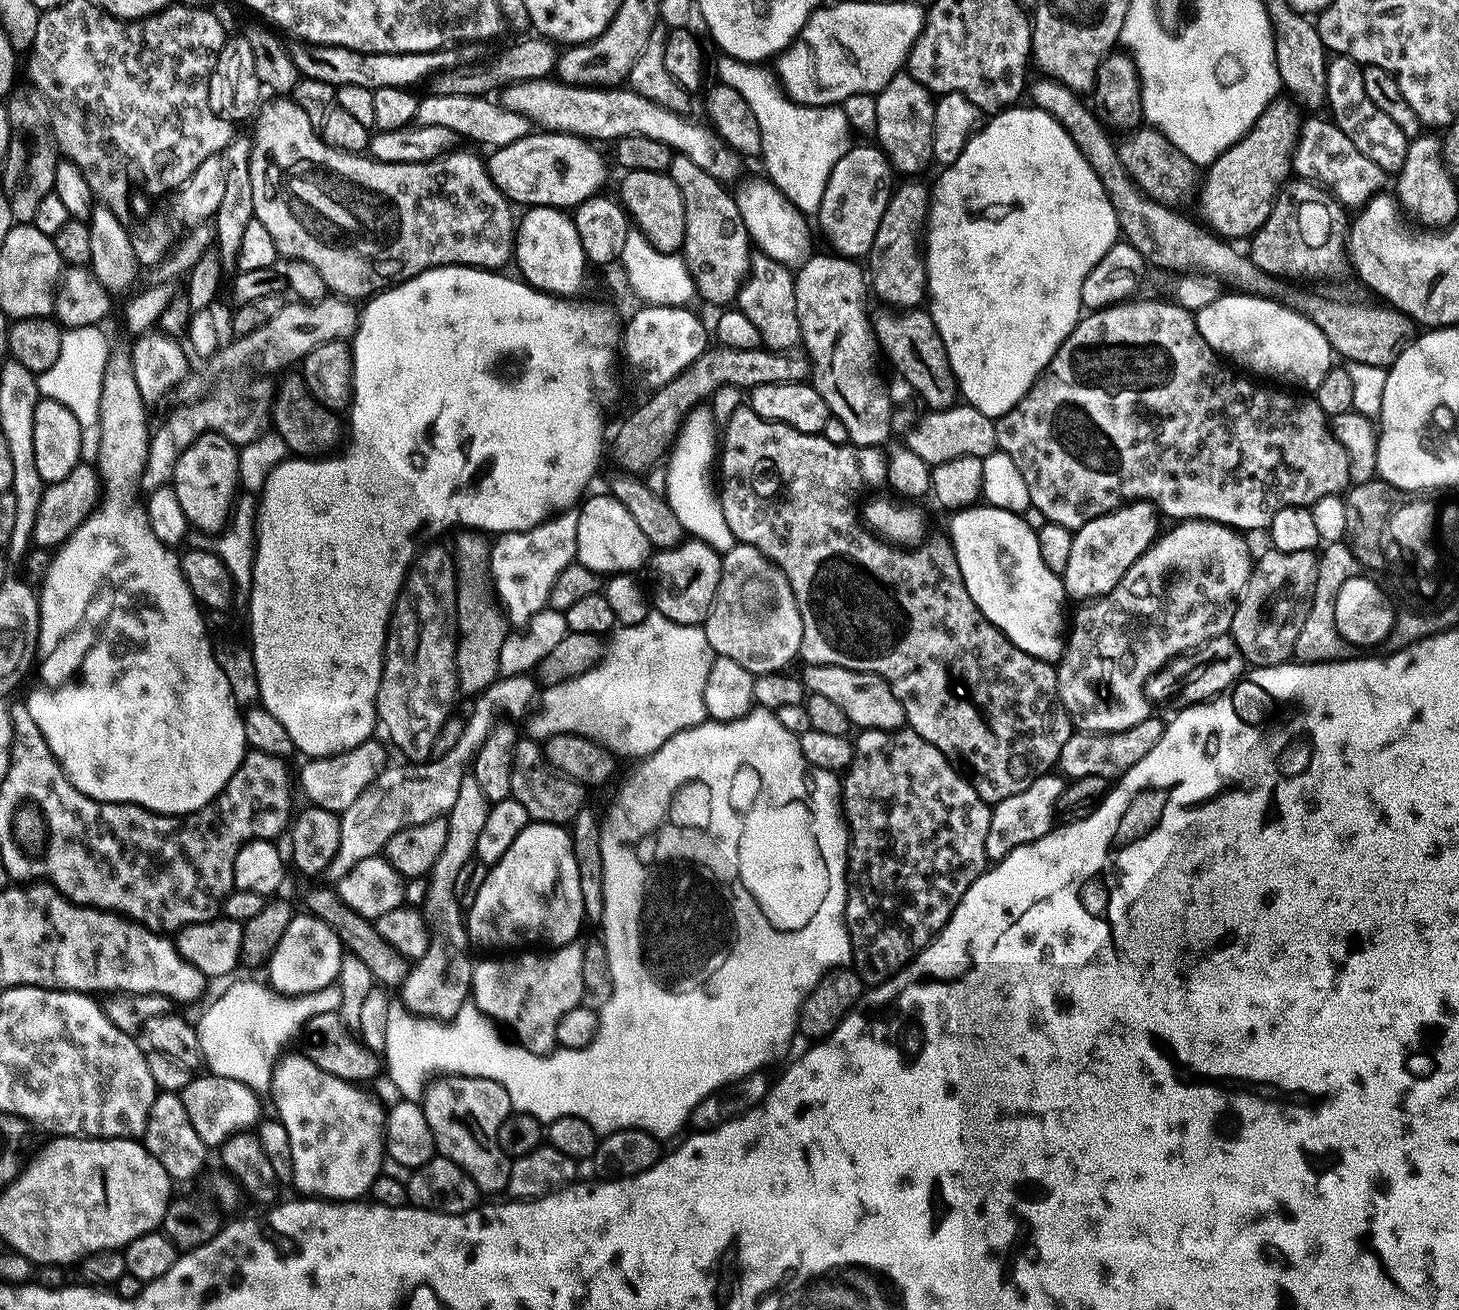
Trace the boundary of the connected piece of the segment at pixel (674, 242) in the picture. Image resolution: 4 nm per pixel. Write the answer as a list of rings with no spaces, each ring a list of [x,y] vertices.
[[[638,170],[628,172],[620,184],[619,203],[628,214],[635,231],[643,234],[646,242],[659,252],[679,253],[684,246],[686,234],[686,206],[682,206],[682,194],[667,172]]]

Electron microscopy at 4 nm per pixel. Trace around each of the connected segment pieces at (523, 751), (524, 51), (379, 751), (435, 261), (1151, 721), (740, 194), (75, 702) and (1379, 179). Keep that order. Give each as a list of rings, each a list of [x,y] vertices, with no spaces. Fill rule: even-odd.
[[[531,738],[517,739],[514,750],[514,762],[510,770],[511,799],[522,802],[529,821],[538,824],[571,825],[579,812],[585,811],[584,795],[586,789],[582,784],[575,784],[569,776],[561,776],[548,765],[544,749]]]
[[[543,38],[524,40],[521,44],[512,44],[501,50],[497,56],[484,60],[481,64],[467,64],[461,62],[452,68],[444,68],[435,72],[426,81],[427,95],[429,96],[488,96],[497,90],[503,90],[509,84],[526,82],[527,80],[543,80],[553,75],[556,67],[557,49]],[[553,48],[553,49],[552,49]],[[496,88],[496,89],[495,89]]]
[[[367,740],[333,756],[305,759],[305,764],[300,768],[300,780],[298,776],[299,791],[301,788],[317,808],[325,808],[337,814],[344,812],[354,803],[354,798],[358,798],[358,794],[362,794],[362,790],[366,790],[366,786],[370,786],[370,782],[374,782],[380,771],[389,763],[389,749],[384,749],[378,740]]]
[[[268,98],[261,103],[250,129],[252,149],[250,150],[250,187],[254,190],[254,219],[266,226],[270,238],[274,238],[274,246],[281,257],[291,260],[310,262],[318,274],[322,274],[322,282],[329,293],[353,302],[358,298],[371,297],[383,292],[385,287],[393,282],[403,282],[412,276],[422,274],[431,268],[442,268],[446,264],[462,264],[470,268],[485,270],[503,269],[503,264],[514,256],[514,216],[513,205],[500,193],[498,186],[494,186],[488,174],[485,161],[480,160],[472,152],[457,150],[447,156],[440,156],[425,164],[384,164],[380,160],[373,160],[364,154],[343,152],[340,148],[329,148],[325,145],[321,133],[310,126],[310,118],[290,98]]]
[[[1149,714],[1138,726],[1130,726],[1130,730],[1121,732],[1081,732],[1073,731],[1071,738],[1062,746],[1062,754],[1058,765],[1059,771],[1065,777],[1077,780],[1087,776],[1097,776],[1111,781],[1113,778],[1123,776],[1130,766],[1142,762],[1150,750],[1158,743],[1158,738],[1162,738],[1165,721],[1159,720],[1156,714]]]
[[[767,178],[761,180],[739,181],[740,189],[735,189],[736,205],[742,214],[742,222],[746,222],[748,239],[756,244],[763,255],[774,258],[779,264],[799,266],[813,255],[812,232],[808,229],[809,217],[805,216],[772,185]]]
[[[109,351],[106,368],[102,374],[102,398],[100,399],[100,445],[96,448],[95,467],[102,481],[102,495],[95,508],[86,519],[70,534],[63,544],[55,549],[52,561],[44,572],[44,585],[39,585],[38,599],[40,601],[40,639],[39,647],[43,649],[42,660],[53,664],[60,672],[44,672],[40,676],[40,684],[32,688],[32,693],[26,697],[30,710],[30,718],[42,730],[42,738],[46,738],[46,746],[59,762],[60,769],[66,778],[82,794],[102,801],[103,804],[137,804],[151,812],[161,812],[163,816],[189,816],[191,812],[202,810],[230,782],[234,770],[244,761],[244,756],[250,747],[244,729],[244,717],[235,702],[230,690],[229,679],[215,661],[213,637],[208,637],[208,628],[204,625],[205,613],[197,604],[186,578],[182,574],[180,556],[169,545],[163,544],[154,534],[150,526],[148,509],[142,499],[140,483],[146,470],[148,457],[148,441],[150,439],[150,424],[148,428],[149,409],[142,402],[142,394],[138,394],[138,382],[134,379],[131,351]]]
[[[1320,117],[1305,119],[1300,126],[1300,141],[1296,144],[1296,153],[1292,155],[1293,173],[1301,180],[1319,181],[1327,191],[1331,192],[1345,209],[1359,210],[1372,199],[1385,191],[1386,174],[1382,166],[1377,166],[1338,130],[1331,119]]]

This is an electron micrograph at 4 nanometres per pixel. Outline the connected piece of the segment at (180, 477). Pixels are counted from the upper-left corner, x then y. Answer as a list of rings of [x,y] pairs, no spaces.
[[[207,432],[186,446],[182,458],[178,458],[170,487],[178,494],[182,514],[186,514],[195,531],[197,528],[200,532],[219,534],[228,527],[240,488],[239,457],[237,445],[231,444],[221,432]]]

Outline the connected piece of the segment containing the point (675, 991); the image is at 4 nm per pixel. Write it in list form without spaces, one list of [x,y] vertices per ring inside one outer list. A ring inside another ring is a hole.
[[[756,706],[742,718],[730,722],[705,719],[703,724],[674,734],[674,738],[658,746],[654,754],[643,757],[637,764],[640,765],[617,790],[600,825],[604,879],[602,943],[610,962],[612,993],[598,1010],[600,1021],[595,1038],[584,1048],[557,1047],[541,1054],[531,1052],[523,1044],[509,1039],[496,1021],[491,1020],[475,1002],[465,1002],[447,1022],[416,1016],[402,1002],[392,1002],[387,1015],[382,1060],[386,1065],[386,1076],[388,1072],[393,1086],[400,1091],[399,1095],[403,1099],[419,1101],[429,1078],[436,1073],[486,1078],[498,1082],[498,1086],[506,1090],[515,1111],[530,1114],[541,1122],[573,1116],[582,1118],[597,1134],[637,1128],[664,1142],[667,1136],[674,1135],[680,1127],[688,1124],[689,1114],[694,1106],[698,1106],[698,1102],[702,1102],[702,1098],[713,1095],[728,1084],[735,1084],[737,1080],[744,1080],[750,1074],[767,1069],[767,1064],[782,1059],[784,1051],[792,1044],[792,1035],[797,1035],[800,1008],[814,986],[818,986],[821,978],[832,969],[852,964],[852,939],[848,933],[848,923],[844,921],[844,911],[848,905],[849,835],[842,796],[837,785],[836,788],[832,785],[834,774],[830,770],[809,766],[802,754],[799,735],[786,730],[786,726],[778,722],[775,711]],[[772,775],[780,776],[780,784],[772,780]]]

